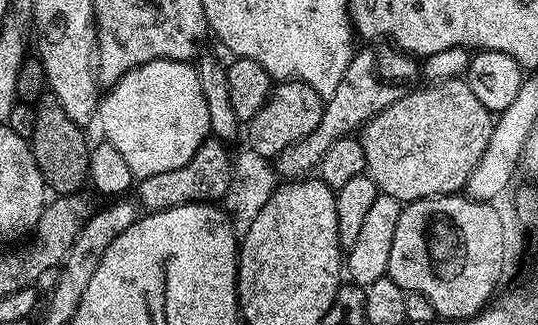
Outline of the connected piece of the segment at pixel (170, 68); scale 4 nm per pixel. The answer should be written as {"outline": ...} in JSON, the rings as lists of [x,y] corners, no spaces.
{"outline":[[[166,58],[132,69],[110,87],[98,101],[97,124],[101,126],[104,141],[122,153],[123,160],[138,179],[183,167],[211,134],[207,100],[199,85],[196,67],[192,63]]]}

